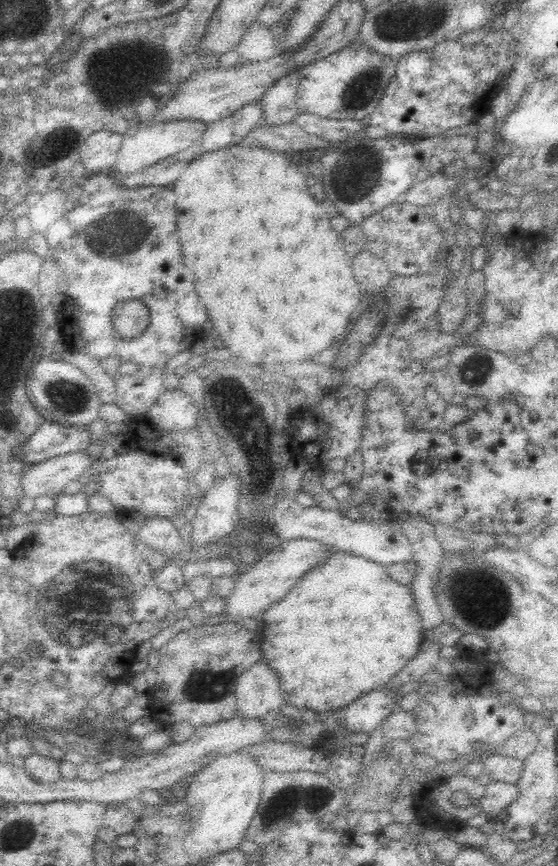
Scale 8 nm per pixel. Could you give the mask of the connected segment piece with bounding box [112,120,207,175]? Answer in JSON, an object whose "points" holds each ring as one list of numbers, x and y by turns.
{"points":[[177,120,150,124,137,131,130,132,130,134,123,137,118,157,112,170,123,175,131,175,154,164,158,164,176,153,187,154,190,146,196,144,206,128,207,124,204,122]]}

